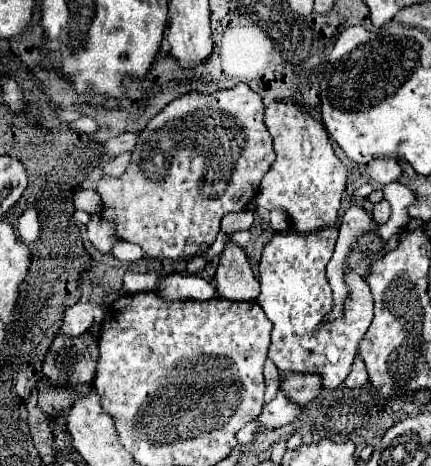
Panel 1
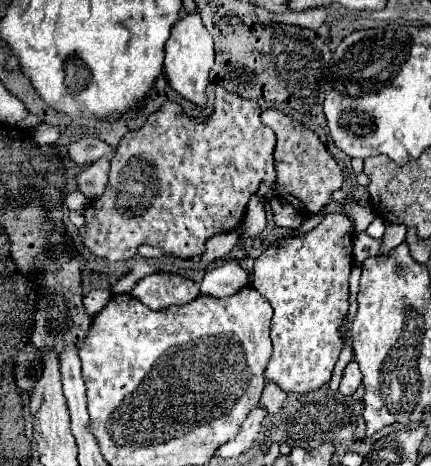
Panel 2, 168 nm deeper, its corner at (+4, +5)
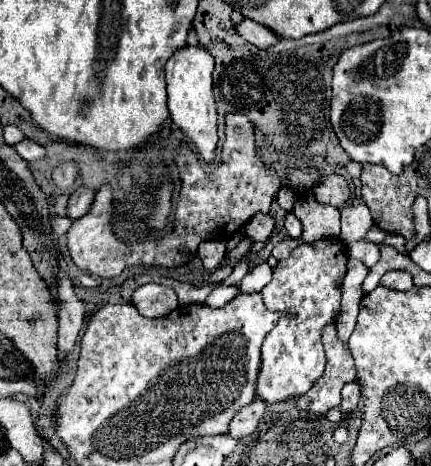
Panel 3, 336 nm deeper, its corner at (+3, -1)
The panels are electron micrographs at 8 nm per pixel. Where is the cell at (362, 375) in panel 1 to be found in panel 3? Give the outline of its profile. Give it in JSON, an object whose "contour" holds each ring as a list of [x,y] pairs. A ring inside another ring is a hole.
{"contour":[[[357,382],[345,384],[341,390],[341,410],[343,412],[353,410],[357,406],[357,400],[359,400],[359,384]]]}

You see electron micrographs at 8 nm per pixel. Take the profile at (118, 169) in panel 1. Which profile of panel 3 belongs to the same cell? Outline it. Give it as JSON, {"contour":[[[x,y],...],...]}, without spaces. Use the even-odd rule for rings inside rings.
{"contour":[[[87,186],[75,188],[75,192],[73,192],[71,198],[69,198],[67,216],[75,220],[75,218],[87,214],[87,210],[89,210],[91,204],[93,204],[93,200],[95,200],[95,190],[87,190]]]}

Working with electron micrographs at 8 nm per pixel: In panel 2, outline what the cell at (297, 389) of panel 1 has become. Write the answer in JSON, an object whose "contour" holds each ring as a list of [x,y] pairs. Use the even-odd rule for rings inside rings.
{"contour":[[[266,384],[266,386],[264,386],[264,392],[262,392],[262,396],[260,396],[258,406],[260,406],[262,410],[266,410],[268,414],[276,414],[276,412],[282,408],[284,400],[286,400],[286,392],[282,392],[276,384]]]}

